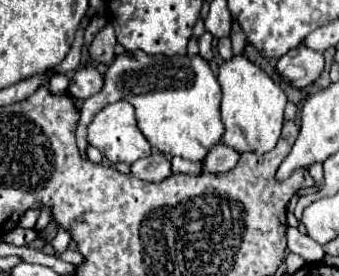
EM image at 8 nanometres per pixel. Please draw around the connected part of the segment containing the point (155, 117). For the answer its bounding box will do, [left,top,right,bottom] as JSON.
[77,51,225,161]

